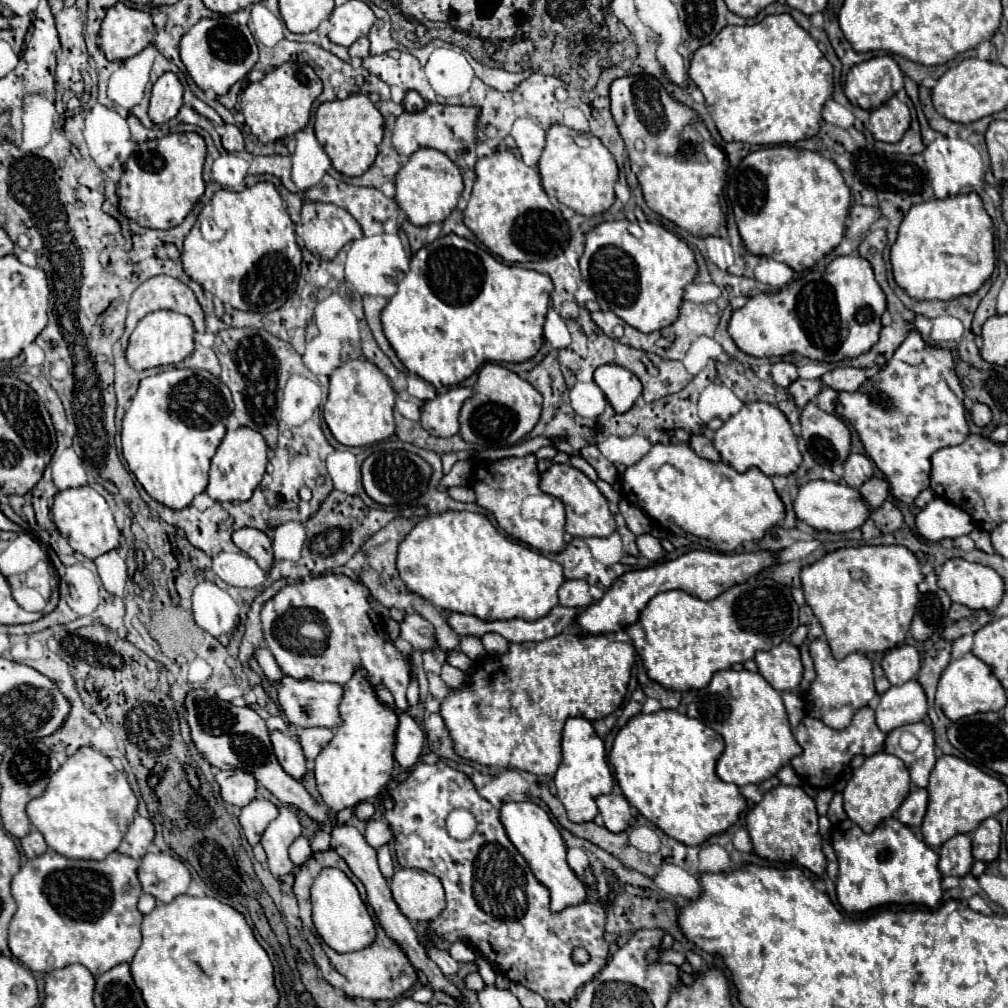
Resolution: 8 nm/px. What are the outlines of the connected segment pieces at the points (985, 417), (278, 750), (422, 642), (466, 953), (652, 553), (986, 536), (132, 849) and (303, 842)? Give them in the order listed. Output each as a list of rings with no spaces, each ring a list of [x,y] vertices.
[[[974,403],[970,409],[970,419],[974,425],[986,427],[992,421],[992,411],[988,411],[988,407],[984,403]]]
[[[272,731],[270,741],[274,745],[274,753],[276,753],[278,763],[282,765],[282,769],[288,775],[292,775],[294,779],[304,777],[304,773],[306,773],[306,757],[302,753],[300,743],[294,741],[292,737],[288,737],[282,731]]]
[[[408,613],[400,623],[400,637],[406,639],[412,649],[430,651],[434,647],[434,627],[418,613]]]
[[[456,941],[450,947],[450,955],[458,961],[458,963],[474,963],[478,959],[478,953],[472,945],[468,945],[466,941]]]
[[[638,535],[636,545],[638,545],[640,553],[642,553],[648,561],[654,561],[654,563],[656,563],[656,561],[662,561],[664,555],[666,555],[666,551],[664,551],[664,547],[660,545],[660,541],[658,541],[656,537],[652,537],[652,535]]]
[[[974,529],[974,531],[970,533],[970,537],[972,537],[972,541],[976,543],[976,547],[978,547],[980,551],[990,553],[990,555],[994,555],[994,553],[996,553],[996,551],[994,551],[994,547],[990,545],[992,541],[990,541],[990,533],[988,533],[988,531],[984,531],[984,529]]]
[[[136,813],[130,829],[126,831],[118,851],[132,857],[132,859],[142,859],[148,851],[148,845],[154,839],[154,825],[150,823],[150,819],[144,819]]]
[[[300,835],[296,841],[292,841],[292,845],[290,845],[288,853],[290,853],[292,863],[294,863],[296,867],[300,867],[300,865],[302,865],[302,863],[312,855],[312,849],[310,849],[308,839],[306,839],[304,835]]]

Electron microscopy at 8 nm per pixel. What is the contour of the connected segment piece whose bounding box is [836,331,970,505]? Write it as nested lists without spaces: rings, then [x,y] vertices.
[[[912,331],[878,377],[870,379],[858,391],[838,393],[836,415],[854,425],[868,457],[888,479],[890,493],[898,501],[910,505],[914,497],[928,487],[932,453],[962,443],[970,435],[970,429],[964,417],[962,399],[948,387],[942,373],[928,369],[926,365],[910,365],[898,355],[916,355],[918,361],[954,361],[948,349],[928,345],[920,331]]]

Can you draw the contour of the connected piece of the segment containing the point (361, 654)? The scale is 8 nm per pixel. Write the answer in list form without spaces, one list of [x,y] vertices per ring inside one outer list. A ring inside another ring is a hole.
[[[334,573],[286,585],[262,607],[264,641],[276,657],[282,673],[296,679],[308,677],[344,685],[352,677],[352,671],[358,665],[364,665],[368,669],[370,683],[378,685],[382,681],[392,691],[398,713],[406,713],[410,657],[400,653],[388,639],[386,623],[372,611],[368,595],[370,591],[360,581],[352,581],[346,575]],[[310,621],[324,629],[324,641],[312,641],[300,635],[298,629]]]

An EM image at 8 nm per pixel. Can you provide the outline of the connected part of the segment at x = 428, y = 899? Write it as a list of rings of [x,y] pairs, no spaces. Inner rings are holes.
[[[398,869],[388,881],[396,905],[410,921],[432,921],[446,907],[442,883],[420,869]]]

